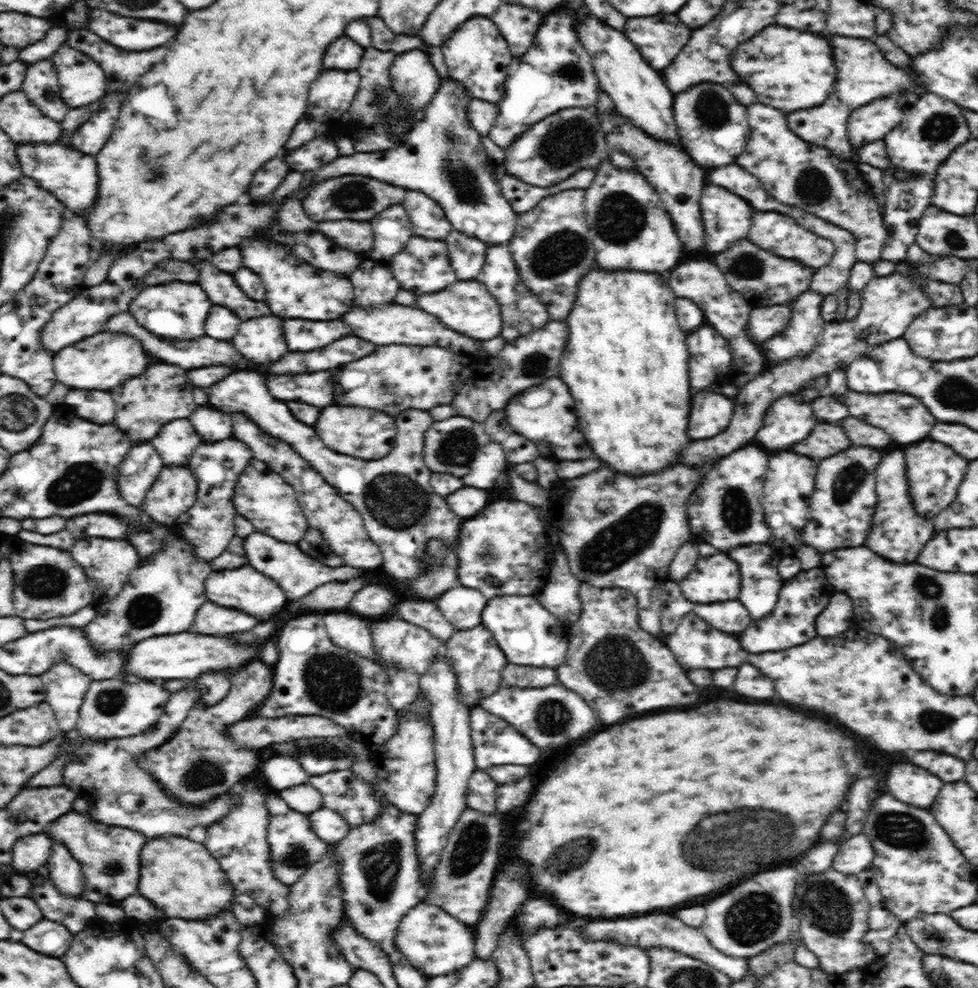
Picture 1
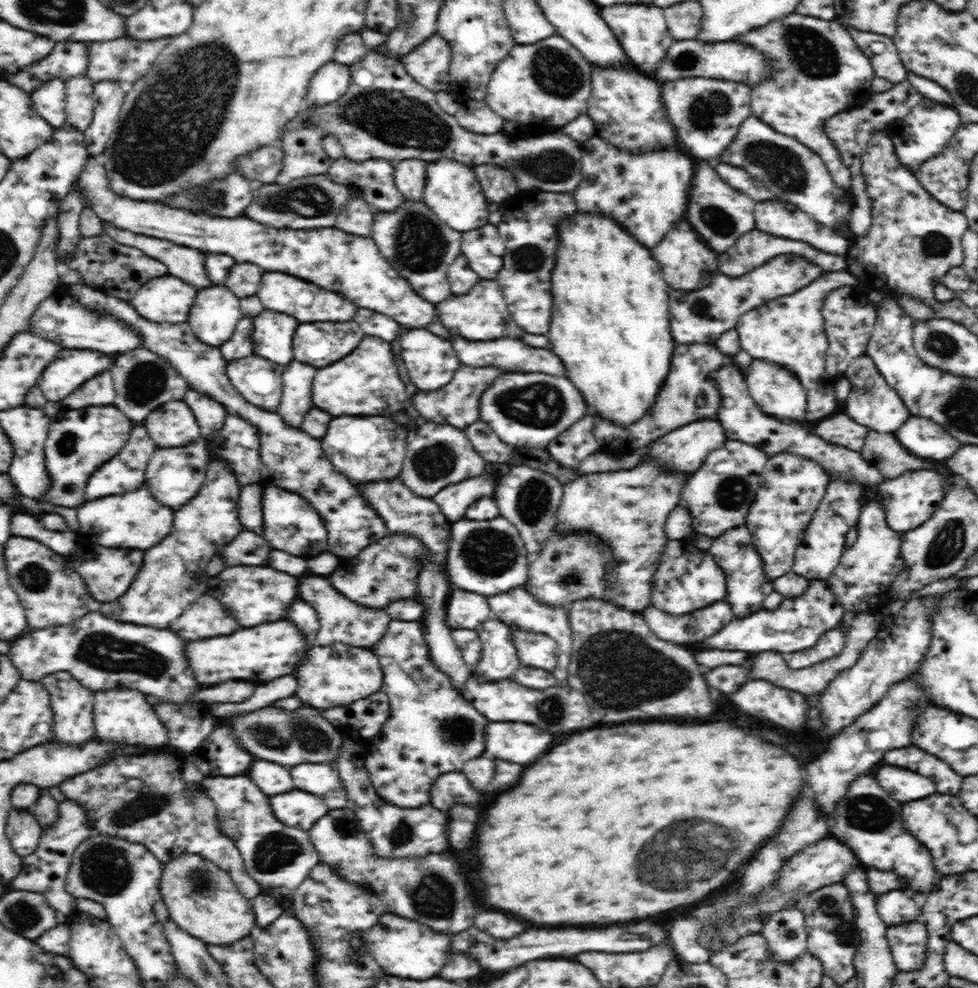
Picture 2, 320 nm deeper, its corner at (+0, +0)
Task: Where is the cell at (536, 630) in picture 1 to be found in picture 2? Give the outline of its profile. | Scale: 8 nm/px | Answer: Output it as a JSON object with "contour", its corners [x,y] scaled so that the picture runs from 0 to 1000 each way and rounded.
{"contour":[[[519,632],[519,635],[524,637],[524,649],[534,674],[565,680],[572,663],[571,651],[552,640],[538,640],[527,632]]]}

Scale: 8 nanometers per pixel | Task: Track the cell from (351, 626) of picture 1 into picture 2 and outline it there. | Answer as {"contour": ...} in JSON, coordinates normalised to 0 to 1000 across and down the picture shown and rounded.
{"contour":[[[344,649],[335,654],[317,654],[309,674],[303,678],[305,704],[317,716],[333,719],[339,715],[354,715],[391,699],[392,678],[387,665],[378,656],[362,655]]]}

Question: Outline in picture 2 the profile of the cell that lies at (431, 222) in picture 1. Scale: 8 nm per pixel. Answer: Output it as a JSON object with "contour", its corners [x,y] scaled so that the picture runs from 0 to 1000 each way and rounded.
{"contour":[[[413,161],[402,163],[404,185],[415,202],[434,202],[437,163]]]}

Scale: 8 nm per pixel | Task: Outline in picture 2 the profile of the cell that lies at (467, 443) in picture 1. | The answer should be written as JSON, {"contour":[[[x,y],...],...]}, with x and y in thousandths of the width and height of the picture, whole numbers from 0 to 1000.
{"contour":[[[440,426],[427,431],[427,437],[417,437],[415,466],[408,478],[411,490],[425,502],[442,504],[452,494],[476,486],[479,482],[491,482],[491,478],[495,478],[495,466],[485,457],[473,434]]]}

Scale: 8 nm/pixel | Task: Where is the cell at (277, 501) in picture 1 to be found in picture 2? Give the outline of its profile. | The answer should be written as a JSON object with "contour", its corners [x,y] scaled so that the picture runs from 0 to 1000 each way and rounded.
{"contour":[[[280,491],[273,493],[268,498],[268,524],[270,545],[278,551],[278,556],[288,557],[311,566],[323,564],[335,557],[335,537],[325,517],[321,516],[311,503],[303,499]]]}

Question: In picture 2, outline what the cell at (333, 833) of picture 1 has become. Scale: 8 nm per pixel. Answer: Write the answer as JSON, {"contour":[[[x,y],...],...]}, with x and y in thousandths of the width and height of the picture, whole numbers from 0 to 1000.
{"contour":[[[355,816],[336,820],[333,826],[323,830],[315,843],[326,865],[325,872],[343,879],[352,891],[377,899],[391,910],[397,925],[425,931],[452,945],[466,945],[483,937],[483,929],[489,919],[481,907],[481,899],[470,883],[470,877],[464,870],[466,863],[459,859],[433,867],[389,867],[371,840],[363,837],[364,830],[362,821]]]}

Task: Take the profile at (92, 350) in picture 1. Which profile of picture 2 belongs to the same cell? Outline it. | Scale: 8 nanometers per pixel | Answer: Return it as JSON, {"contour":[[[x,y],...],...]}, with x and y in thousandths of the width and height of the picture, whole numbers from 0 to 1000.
{"contour":[[[61,354],[59,360],[41,380],[39,393],[51,407],[62,406],[65,401],[82,393],[90,383],[108,377],[115,370],[112,360],[94,354]]]}

